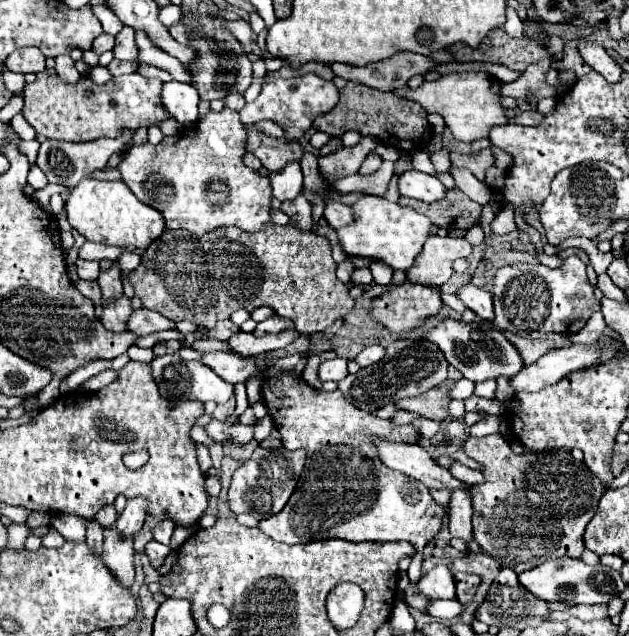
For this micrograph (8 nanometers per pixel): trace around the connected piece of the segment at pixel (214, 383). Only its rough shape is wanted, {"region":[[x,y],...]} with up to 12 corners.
{"region":[[155,357],[151,375],[169,401],[225,403],[233,385],[201,361]]}

